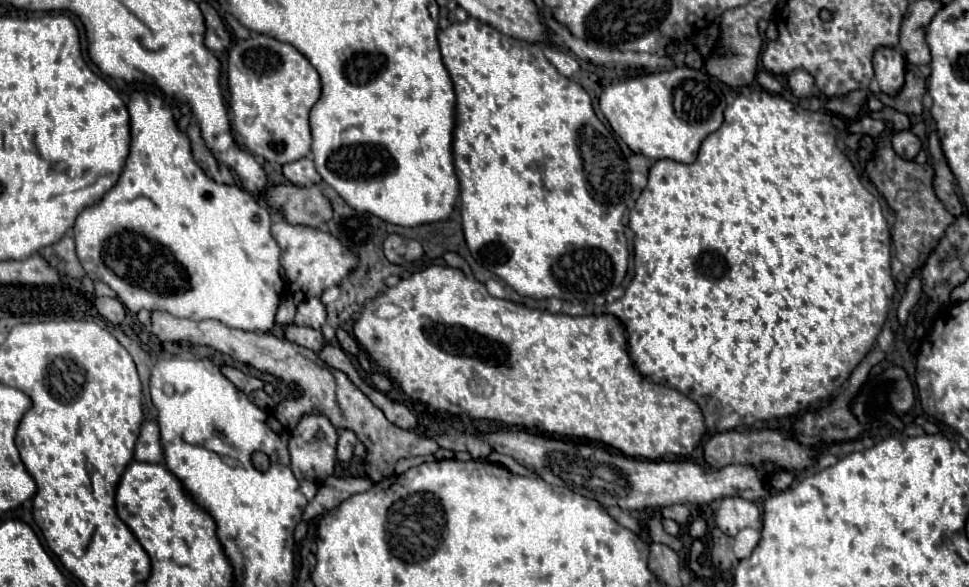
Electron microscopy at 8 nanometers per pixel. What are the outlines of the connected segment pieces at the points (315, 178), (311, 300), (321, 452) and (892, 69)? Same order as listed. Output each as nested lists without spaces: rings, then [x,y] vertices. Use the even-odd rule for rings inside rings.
[[[303,157],[299,161],[283,165],[283,175],[293,185],[319,185],[321,183],[321,177],[311,157]]]
[[[307,297],[297,307],[295,323],[299,323],[299,325],[309,325],[313,329],[321,329],[325,319],[327,319],[327,311],[325,311],[325,305],[321,303],[319,297]]]
[[[305,415],[291,433],[289,451],[297,479],[323,481],[333,475],[337,429],[323,415]]]
[[[881,47],[873,57],[873,67],[875,67],[875,79],[879,83],[879,89],[895,97],[895,93],[899,93],[899,89],[903,87],[905,57],[897,49]]]

